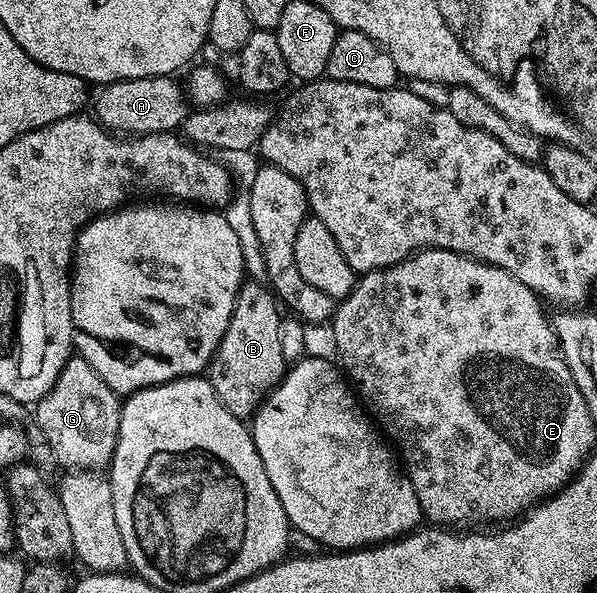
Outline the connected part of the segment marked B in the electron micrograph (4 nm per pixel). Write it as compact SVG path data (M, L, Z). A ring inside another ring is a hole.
M243 283L228 330L224 330L224 338L220 338L220 346L210 359L209 382L222 405L236 417L253 417L259 404L282 383L288 371L288 362L284 354L280 354L280 322L284 316L278 313L278 308L279 301L265 283Z

